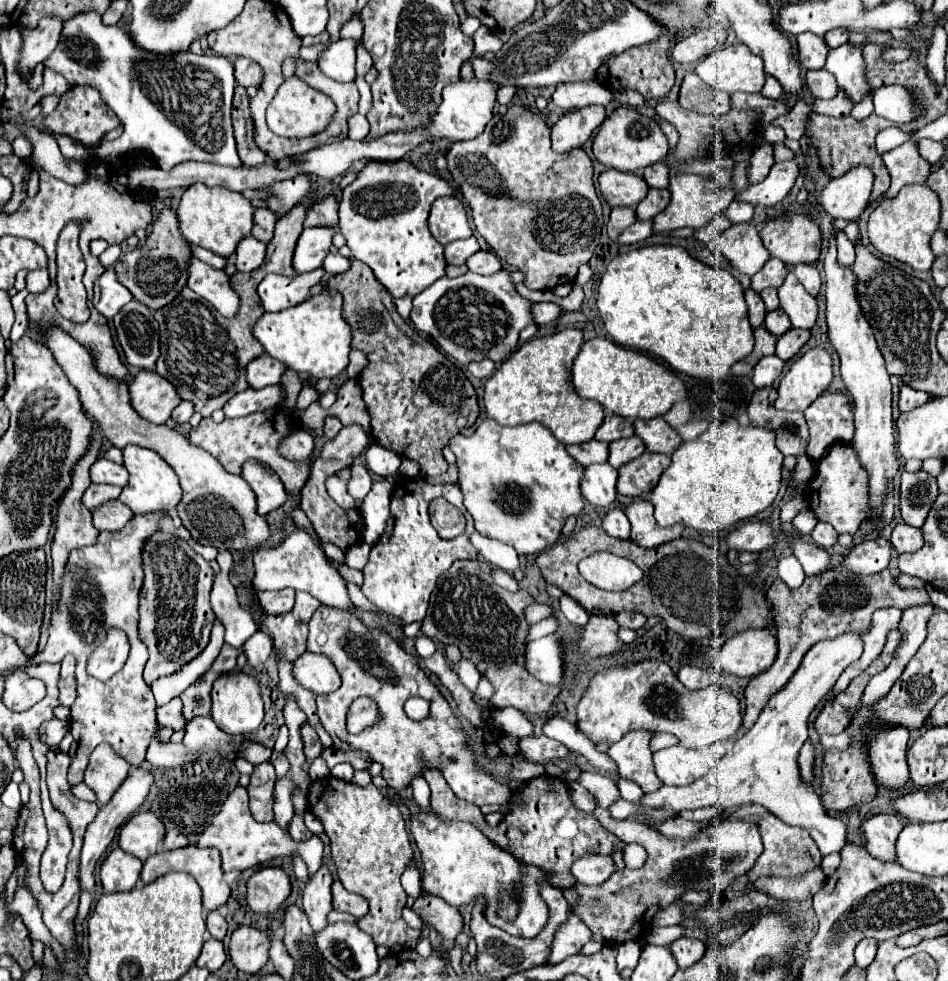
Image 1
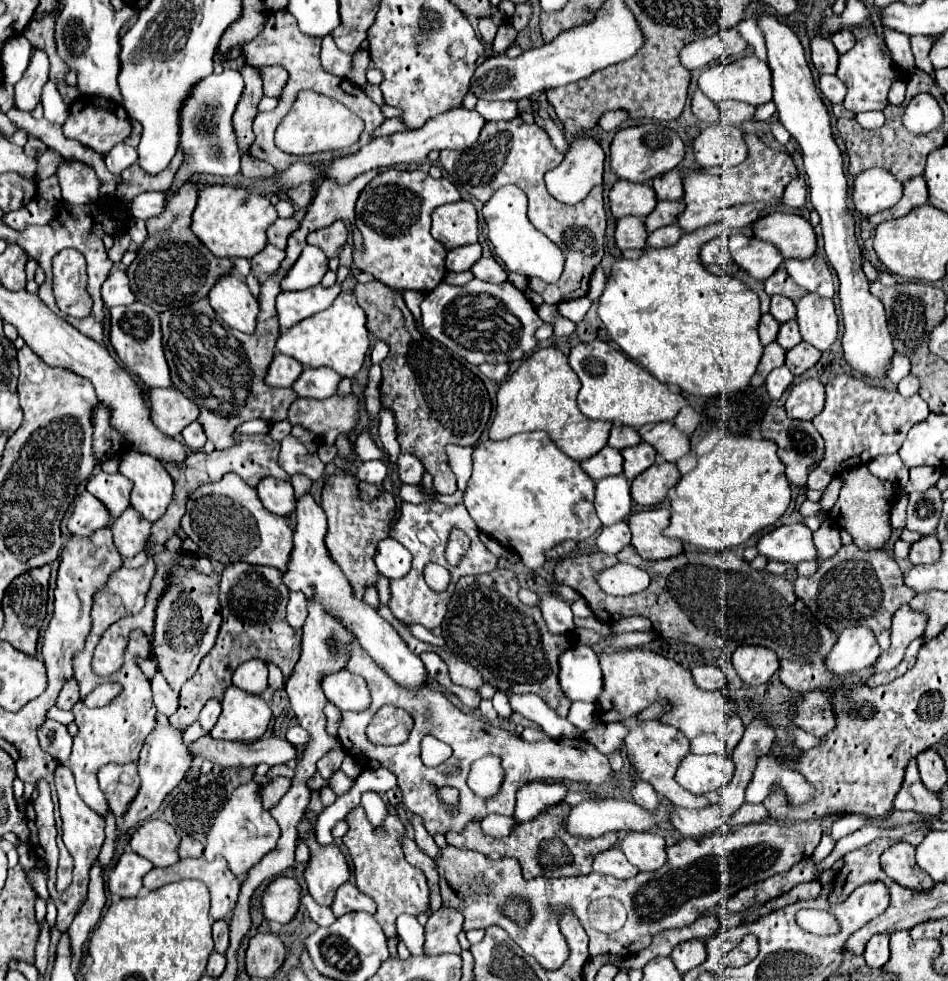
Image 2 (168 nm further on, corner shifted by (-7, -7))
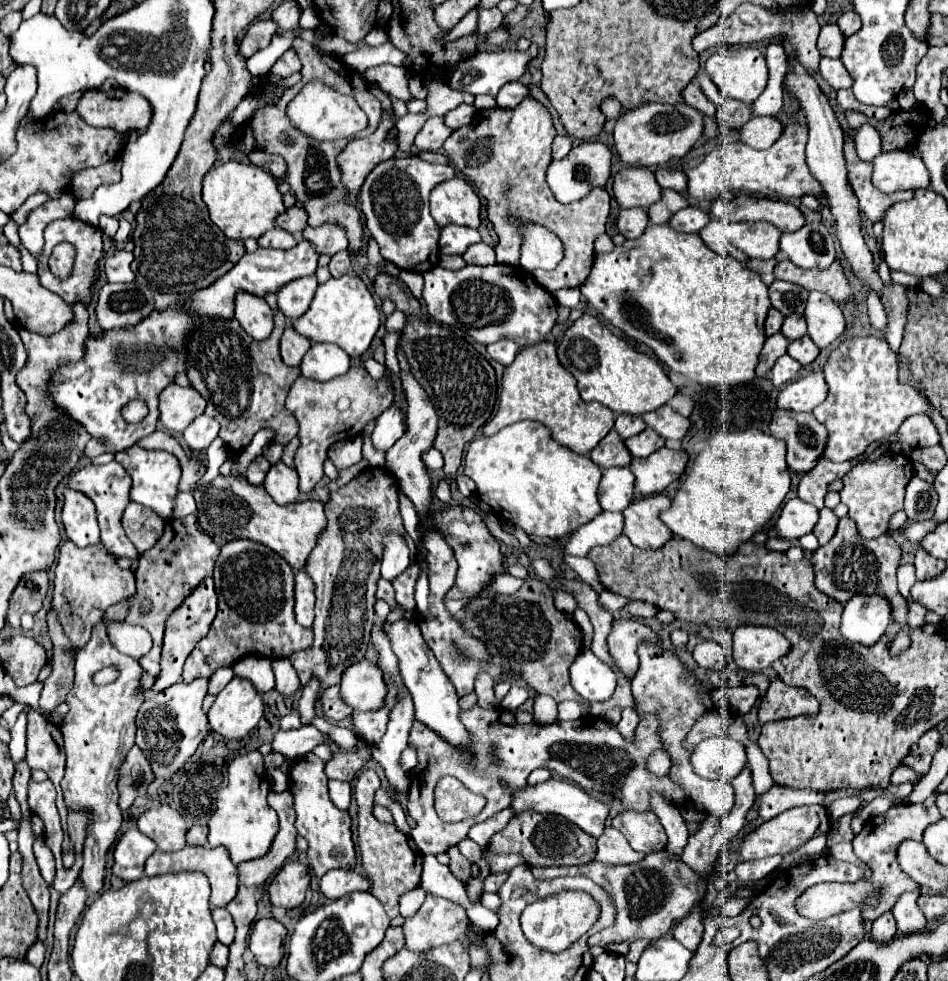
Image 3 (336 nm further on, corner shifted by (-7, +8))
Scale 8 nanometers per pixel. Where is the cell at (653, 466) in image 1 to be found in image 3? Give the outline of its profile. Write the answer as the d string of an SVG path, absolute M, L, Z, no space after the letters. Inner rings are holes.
M661 447L657 453L645 459L633 459L629 469L635 475L635 489L643 495L655 495L665 491L677 481L687 467L687 453L683 449Z

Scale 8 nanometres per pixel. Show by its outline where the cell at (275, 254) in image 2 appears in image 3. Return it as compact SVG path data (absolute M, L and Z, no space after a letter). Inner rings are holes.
M271 229L269 233L259 237L259 247L275 247L275 249L291 249L293 245L297 245L297 239L283 231L283 229Z

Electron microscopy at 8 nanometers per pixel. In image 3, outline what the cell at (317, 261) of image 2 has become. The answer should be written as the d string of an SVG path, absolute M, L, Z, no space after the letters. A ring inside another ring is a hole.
M301 239L293 249L263 249L255 253L245 253L239 263L219 277L213 285L191 293L185 301L171 305L167 311L153 311L145 321L129 325L129 329L101 331L99 335L89 335L85 343L85 355L75 363L59 365L51 375L49 397L57 411L69 415L73 421L83 425L91 435L85 445L85 455L95 457L95 439L107 439L107 453L117 453L129 449L139 439L149 437L157 429L159 393L173 383L177 373L187 373L185 341L191 331L195 331L205 321L231 321L235 295L239 291L265 297L267 293L277 293L289 281L315 275L319 253L313 251L309 241ZM141 399L149 405L149 415L141 423L127 423L121 417L125 403Z

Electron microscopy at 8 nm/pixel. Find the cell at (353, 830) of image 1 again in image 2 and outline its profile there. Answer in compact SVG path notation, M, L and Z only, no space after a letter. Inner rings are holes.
M361 806L351 810L345 816L345 822L349 824L349 830L343 836L343 844L351 852L357 888L375 900L375 904L377 904L375 920L381 924L387 940L397 938L397 930L395 930L397 916L405 914L405 912L419 914L419 912L425 912L429 906L429 888L427 888L425 876L417 868L409 866L403 856L405 826L399 818L387 816L385 822L381 824L385 834L377 836L375 826L369 822L369 818Z

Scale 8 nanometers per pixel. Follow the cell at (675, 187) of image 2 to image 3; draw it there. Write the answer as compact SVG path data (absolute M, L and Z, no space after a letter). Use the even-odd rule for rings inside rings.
M661 167L655 171L655 177L663 189L675 189L679 193L683 193L687 189L687 175L681 169Z

